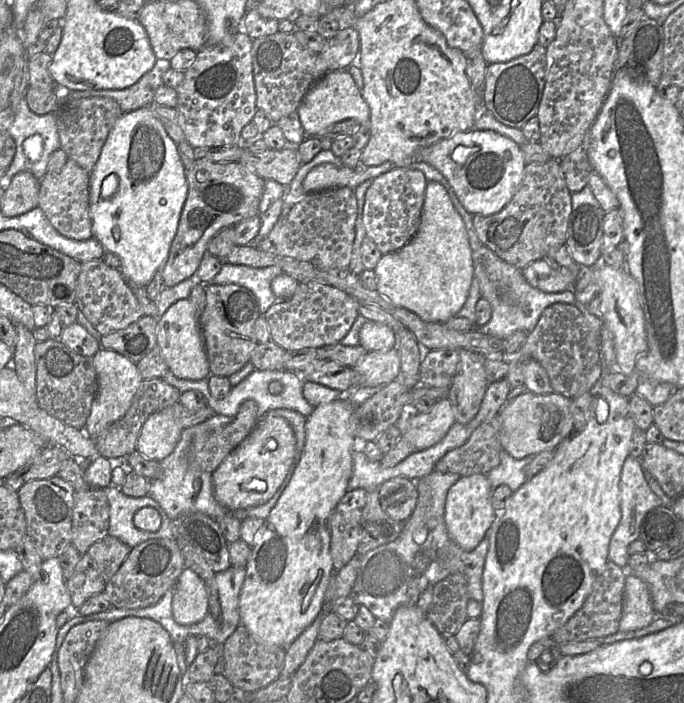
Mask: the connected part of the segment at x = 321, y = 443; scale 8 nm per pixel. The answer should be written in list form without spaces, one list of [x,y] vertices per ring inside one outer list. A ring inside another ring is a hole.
[[[342,395],[332,402],[315,407],[307,417],[302,457],[251,547],[239,596],[239,613],[241,624],[262,644],[287,648],[322,612],[324,594],[335,572],[330,553],[328,518],[347,492],[353,472],[353,452],[357,447],[353,435],[355,407]]]

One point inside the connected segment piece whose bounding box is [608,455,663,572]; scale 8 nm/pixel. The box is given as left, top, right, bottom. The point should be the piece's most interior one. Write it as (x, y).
(636, 497)

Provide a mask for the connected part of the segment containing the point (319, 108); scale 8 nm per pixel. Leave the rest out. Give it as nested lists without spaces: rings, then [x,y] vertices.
[[[347,69],[329,71],[318,79],[308,90],[297,109],[306,137],[315,137],[333,124],[347,120],[357,120],[361,125],[370,122],[370,109],[360,89]]]

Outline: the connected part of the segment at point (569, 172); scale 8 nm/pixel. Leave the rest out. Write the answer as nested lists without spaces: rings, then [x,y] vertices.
[[[583,145],[556,160],[559,160],[564,180],[571,193],[579,192],[588,185],[593,168]]]

